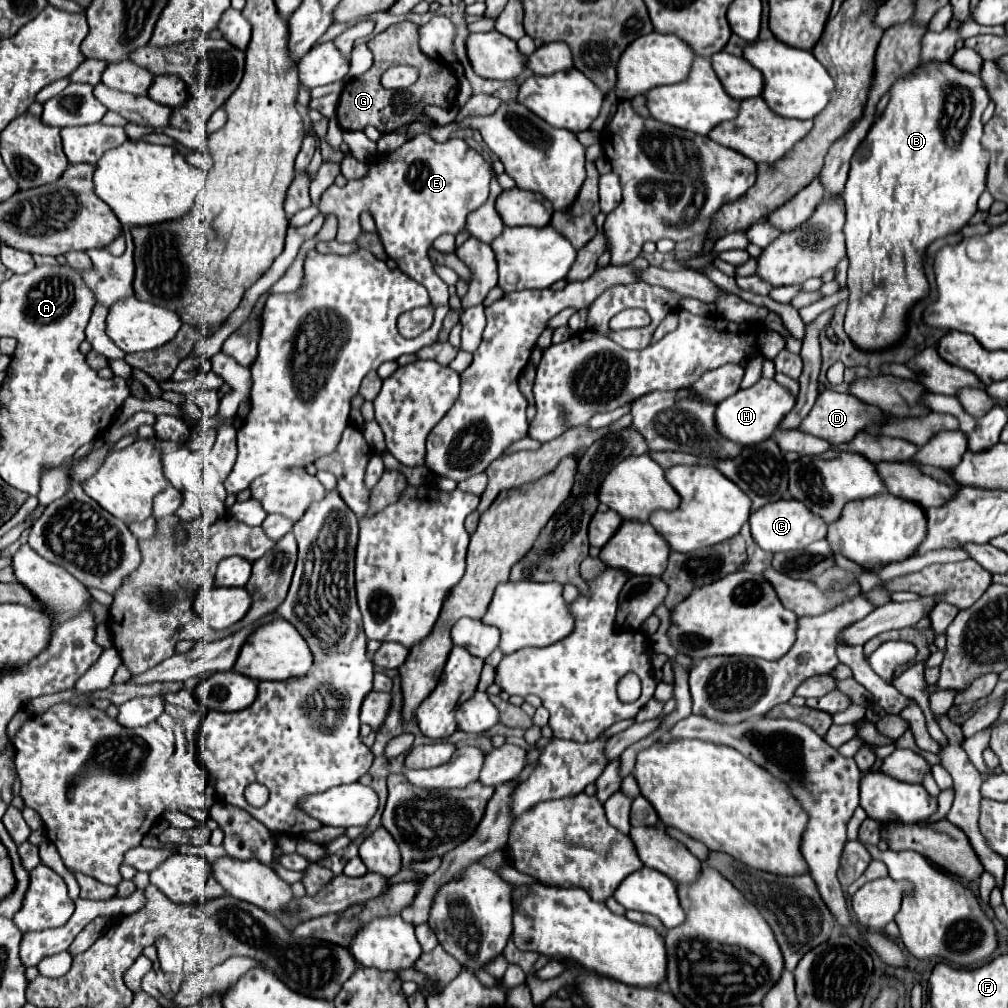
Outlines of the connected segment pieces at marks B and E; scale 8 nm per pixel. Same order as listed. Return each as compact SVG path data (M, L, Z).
M923 61L913 73L899 77L891 85L885 111L875 119L867 137L855 149L843 201L847 213L847 287L851 293L845 333L857 347L883 349L901 339L907 311L929 293L929 283L921 265L927 245L939 237L957 233L975 215L977 199L985 191L989 165L987 149L981 143L981 115L989 105L987 95L979 75L961 71L951 61Z
M419 135L407 141L403 147L399 147L393 153L373 157L367 165L369 165L369 171L365 177L349 179L347 185L343 187L331 185L321 197L319 211L341 215L341 225L337 231L339 243L355 243L357 237L363 233L359 223L361 213L371 213L377 223L377 233L381 237L385 253L397 261L403 273L407 273L417 283L425 285L435 305L441 305L441 299L445 299L445 283L435 275L435 269L433 269L435 265L431 265L431 259L429 259L431 243L443 233L453 233L453 235L461 233L467 225L467 215L479 209L489 199L489 181L491 181L489 163L475 149L471 149L463 139L455 137L455 139L449 139L447 143L435 143L427 135Z

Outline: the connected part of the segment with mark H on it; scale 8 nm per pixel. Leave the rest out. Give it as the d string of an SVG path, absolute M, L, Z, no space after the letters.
M759 379L749 389L739 389L735 395L725 399L715 407L715 429L723 439L739 445L755 445L763 439L769 439L773 429L781 423L795 405L795 397L773 379Z

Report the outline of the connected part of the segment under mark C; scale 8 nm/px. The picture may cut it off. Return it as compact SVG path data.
M781 499L775 503L769 503L767 507L753 511L751 519L751 535L755 539L755 543L769 553L779 553L779 551L797 551L803 549L807 545L811 545L813 541L825 539L827 535L827 525L813 515L811 511L807 511L807 507L795 499Z

